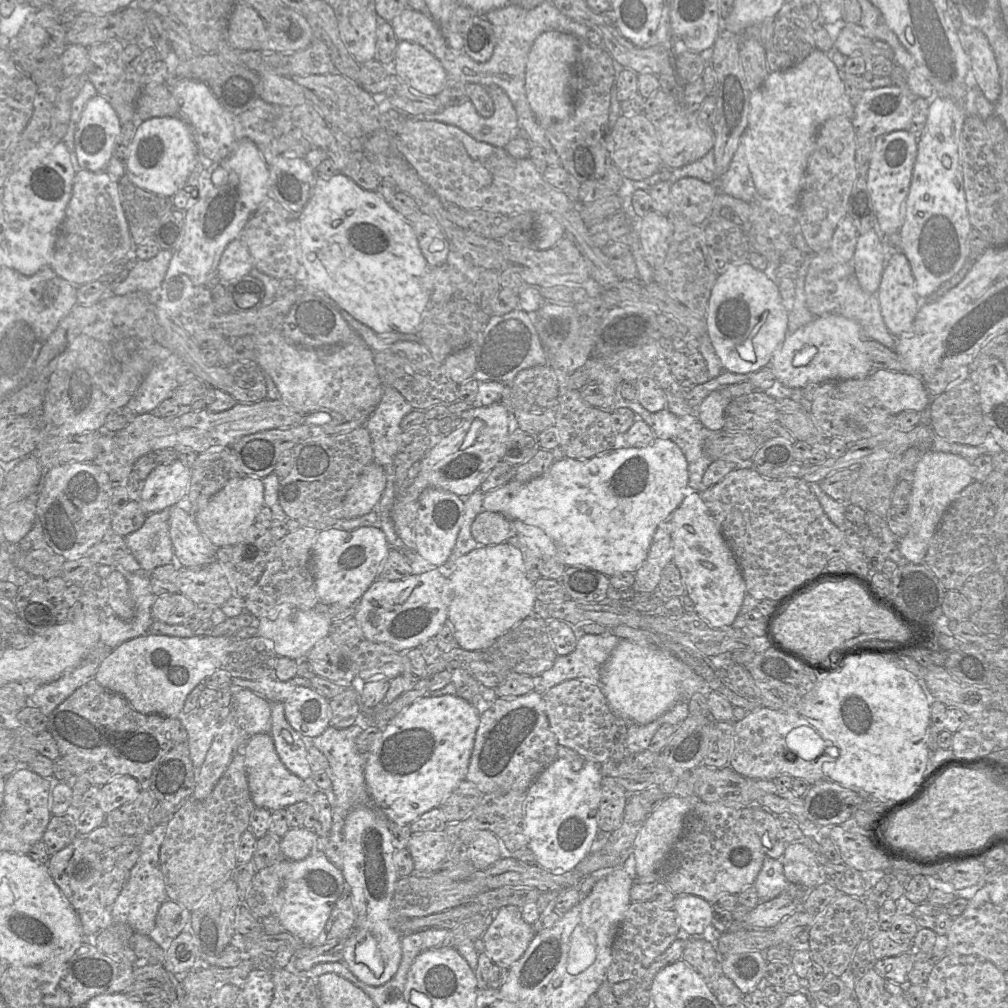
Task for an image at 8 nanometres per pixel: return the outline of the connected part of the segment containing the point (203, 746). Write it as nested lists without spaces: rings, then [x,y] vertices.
[[[197,708],[191,713],[181,713],[178,719],[188,734],[190,758],[193,766],[199,769],[218,733],[220,721],[203,720],[197,714]]]

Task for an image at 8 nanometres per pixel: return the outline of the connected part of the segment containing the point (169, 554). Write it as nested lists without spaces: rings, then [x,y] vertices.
[[[170,508],[160,512],[147,514],[140,529],[124,537],[128,552],[130,552],[140,565],[143,573],[149,574],[152,570],[166,564],[173,564],[175,557],[169,533]]]

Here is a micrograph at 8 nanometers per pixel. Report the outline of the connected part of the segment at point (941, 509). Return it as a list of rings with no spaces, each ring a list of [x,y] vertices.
[[[927,450],[915,465],[911,477],[911,495],[907,504],[909,510],[909,531],[898,539],[898,547],[905,561],[923,563],[927,547],[949,505],[969,485],[972,478],[972,461],[956,454]]]

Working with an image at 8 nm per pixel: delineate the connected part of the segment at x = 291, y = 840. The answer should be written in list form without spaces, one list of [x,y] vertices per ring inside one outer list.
[[[290,828],[280,839],[282,856],[291,861],[301,861],[319,849],[319,838],[306,828]]]

